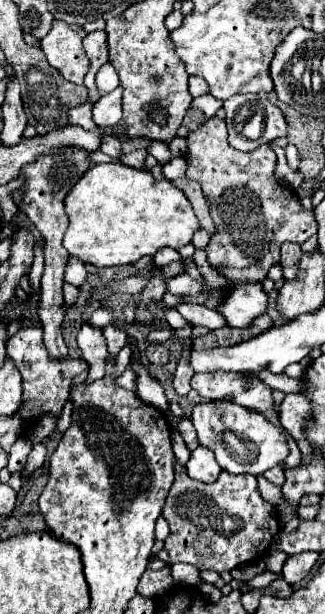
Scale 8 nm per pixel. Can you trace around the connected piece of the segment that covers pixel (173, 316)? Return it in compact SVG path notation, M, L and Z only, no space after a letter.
M171 308L165 313L165 319L172 329L180 329L188 326L187 321L175 308Z

